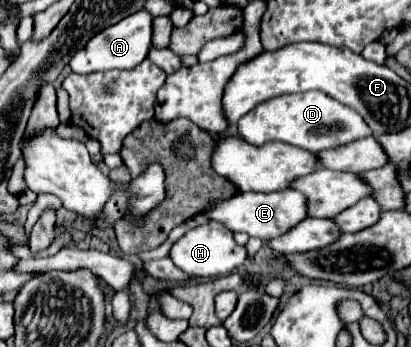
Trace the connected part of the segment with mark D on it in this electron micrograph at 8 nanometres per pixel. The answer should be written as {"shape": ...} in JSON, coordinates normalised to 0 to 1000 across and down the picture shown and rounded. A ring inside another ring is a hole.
{"shape":[[[747,262],[747,268],[650,285],[630,297],[616,320],[606,320],[596,337],[586,337],[577,360],[586,395],[611,418],[689,406],[689,412],[752,429],[762,441],[825,424],[903,389],[903,372],[888,360],[878,331],[869,331],[869,320],[849,314],[844,303],[830,303],[825,291],[810,291],[810,280],[781,262]]]}

